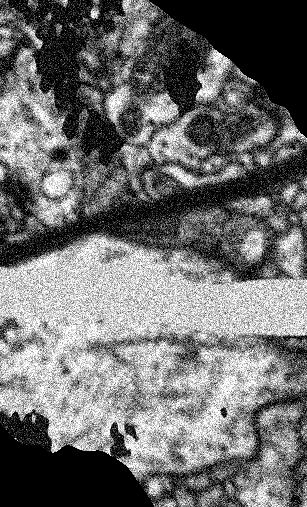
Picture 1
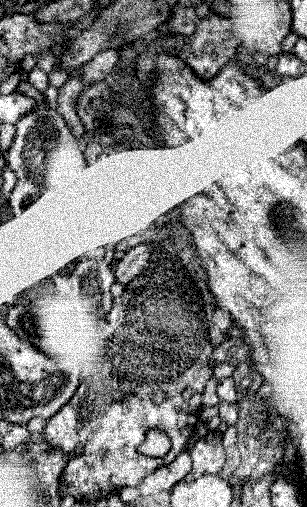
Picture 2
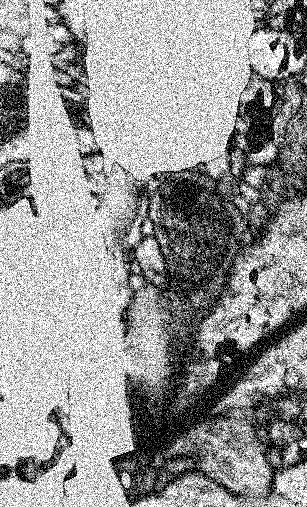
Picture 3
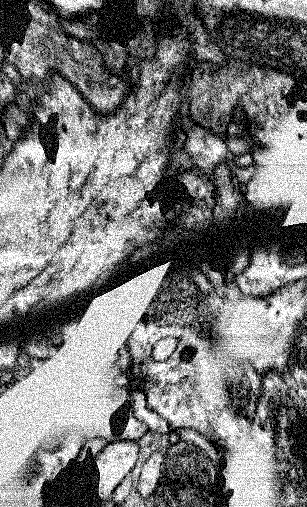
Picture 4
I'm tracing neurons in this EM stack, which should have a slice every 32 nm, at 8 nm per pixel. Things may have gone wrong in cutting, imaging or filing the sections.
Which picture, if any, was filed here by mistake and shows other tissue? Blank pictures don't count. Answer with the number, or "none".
none

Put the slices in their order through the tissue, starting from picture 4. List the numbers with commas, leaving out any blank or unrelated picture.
4, 1, 3, 2

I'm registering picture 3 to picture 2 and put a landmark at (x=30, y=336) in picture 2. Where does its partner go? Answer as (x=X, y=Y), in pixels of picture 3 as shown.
(x=22, y=166)

